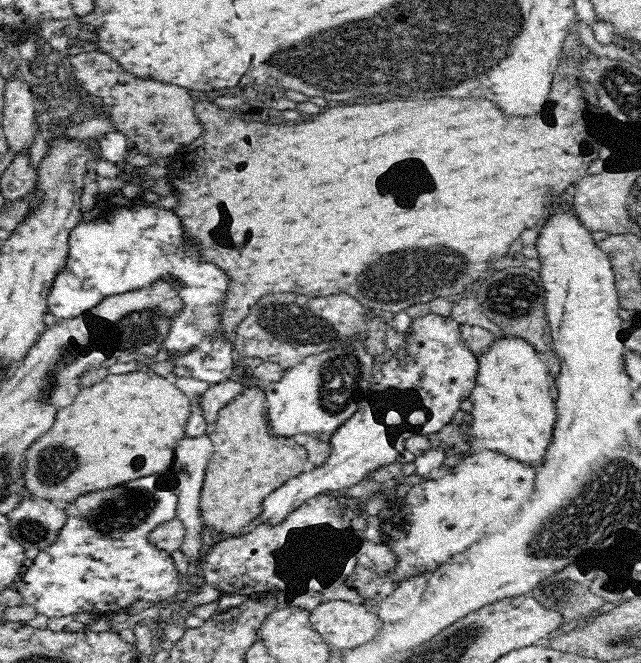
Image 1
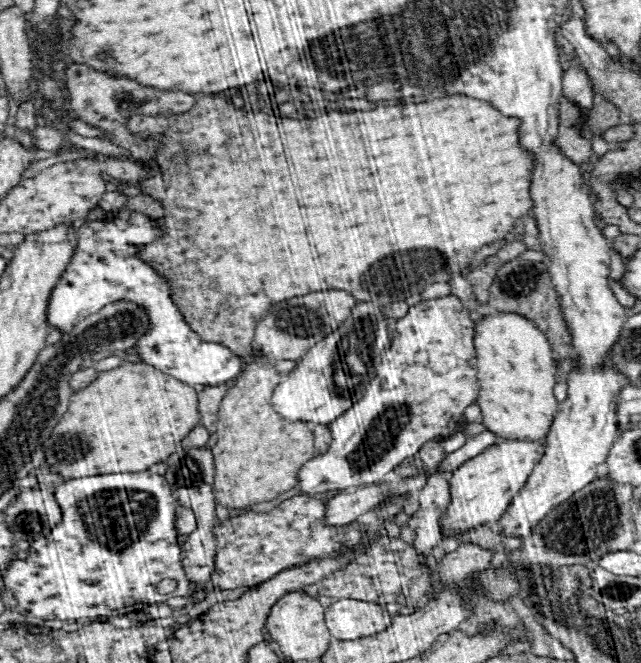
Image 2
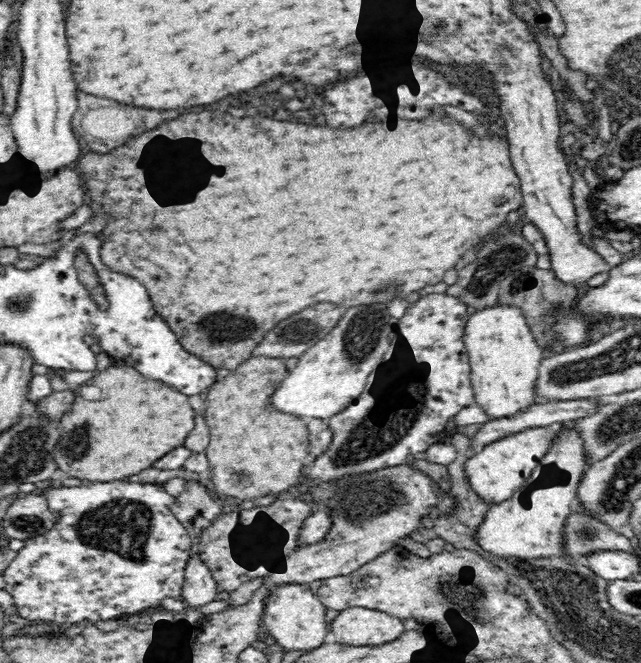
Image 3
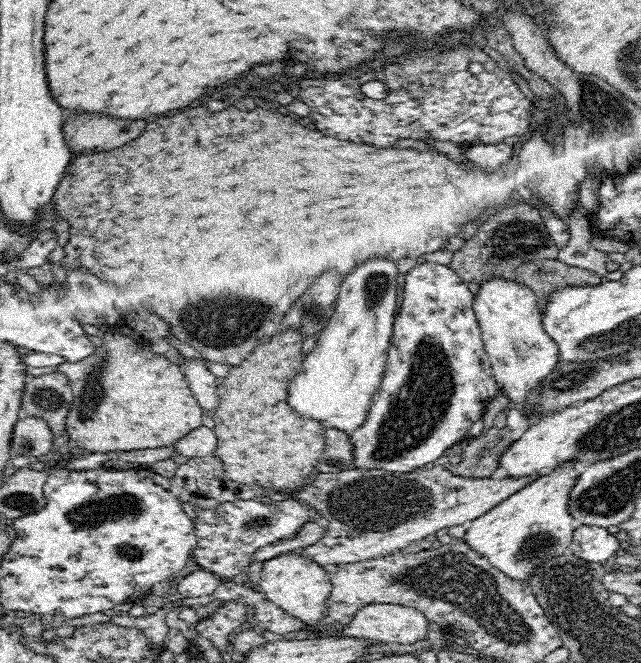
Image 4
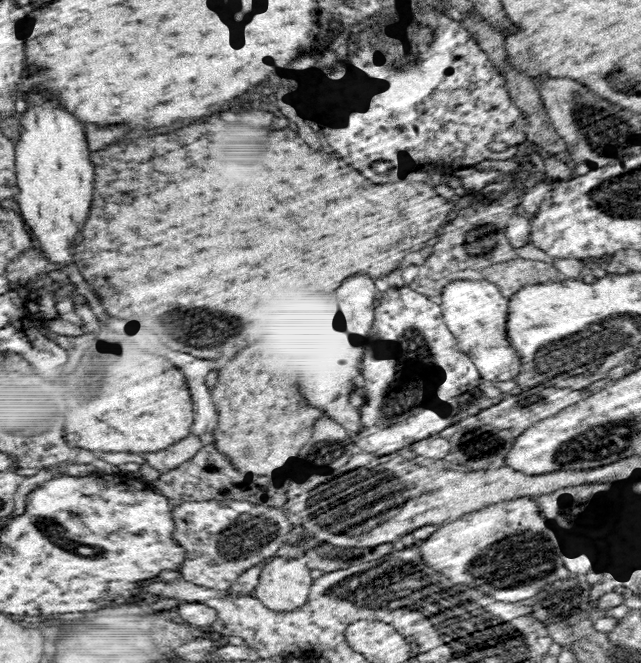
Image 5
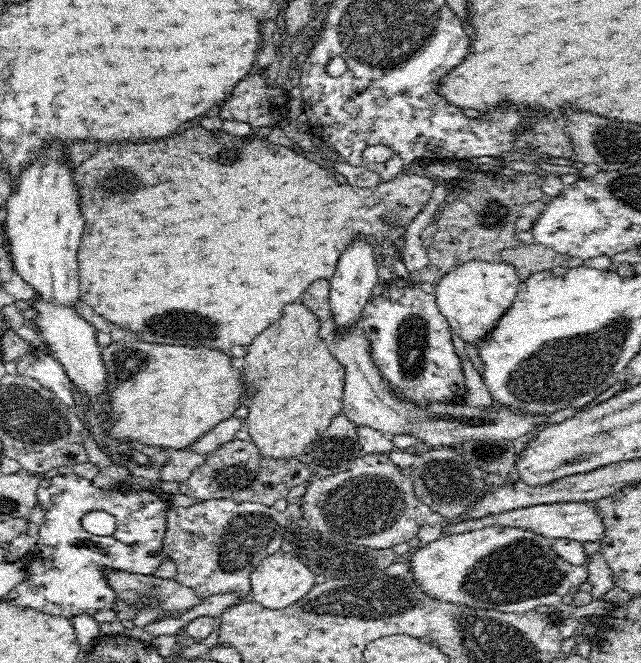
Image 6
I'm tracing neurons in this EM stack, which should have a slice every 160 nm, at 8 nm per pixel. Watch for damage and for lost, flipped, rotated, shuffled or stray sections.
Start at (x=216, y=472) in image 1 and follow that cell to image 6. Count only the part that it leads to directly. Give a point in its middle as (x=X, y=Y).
(x=300, y=382)

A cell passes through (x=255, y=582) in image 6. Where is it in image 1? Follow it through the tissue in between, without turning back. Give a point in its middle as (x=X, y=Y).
(x=288, y=632)

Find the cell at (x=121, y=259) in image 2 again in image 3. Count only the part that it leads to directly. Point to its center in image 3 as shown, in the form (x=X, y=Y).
(x=49, y=311)

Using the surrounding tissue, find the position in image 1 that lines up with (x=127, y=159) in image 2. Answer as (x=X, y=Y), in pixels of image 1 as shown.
(x=121, y=164)

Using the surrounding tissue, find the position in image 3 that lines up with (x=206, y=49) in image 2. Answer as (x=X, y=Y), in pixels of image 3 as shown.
(x=200, y=54)

